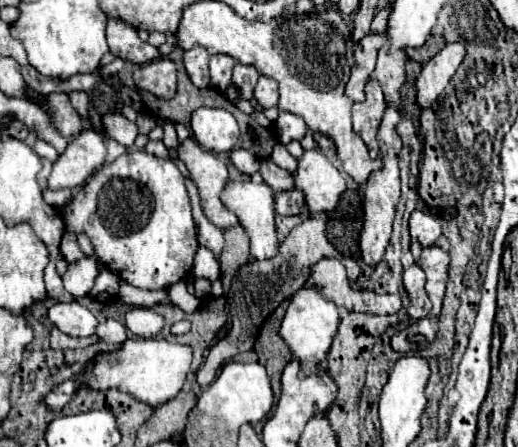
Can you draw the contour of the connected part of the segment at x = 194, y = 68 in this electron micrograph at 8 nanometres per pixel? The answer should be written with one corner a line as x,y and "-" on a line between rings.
192,47
184,53
184,67
186,67
186,73
190,77
190,81
196,85
196,87
208,87
210,85
209,75
209,59
208,51
204,47

